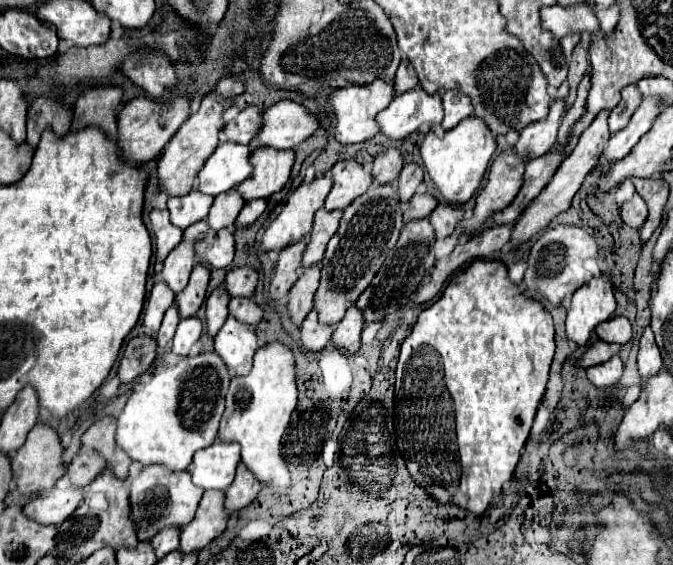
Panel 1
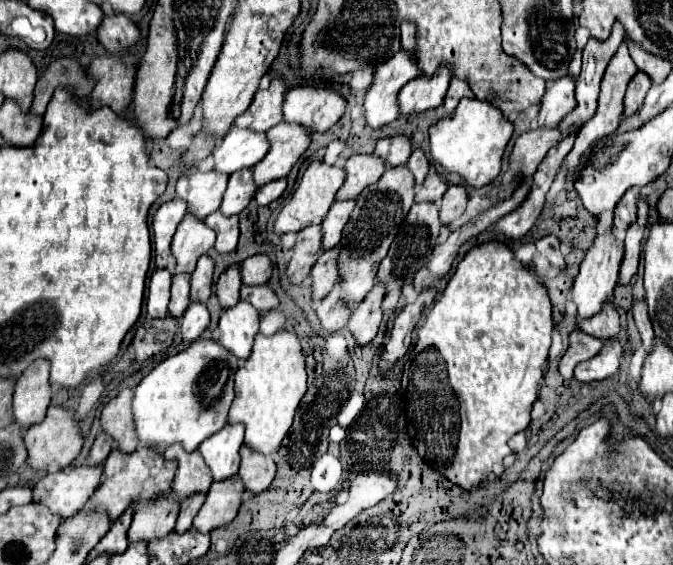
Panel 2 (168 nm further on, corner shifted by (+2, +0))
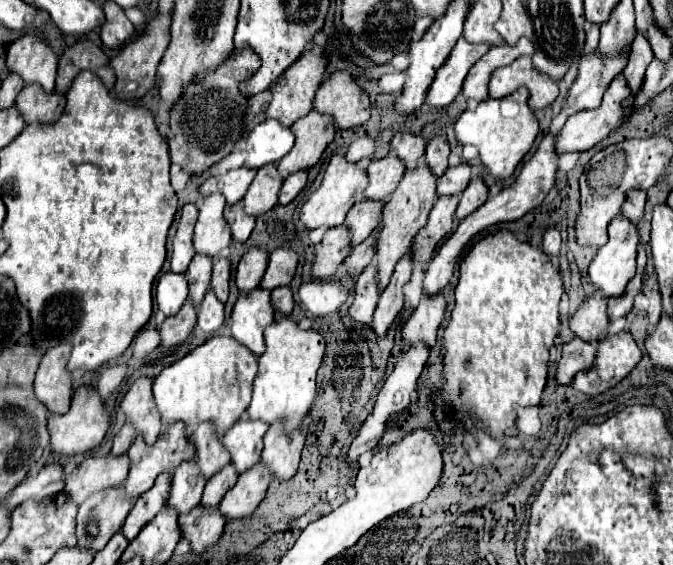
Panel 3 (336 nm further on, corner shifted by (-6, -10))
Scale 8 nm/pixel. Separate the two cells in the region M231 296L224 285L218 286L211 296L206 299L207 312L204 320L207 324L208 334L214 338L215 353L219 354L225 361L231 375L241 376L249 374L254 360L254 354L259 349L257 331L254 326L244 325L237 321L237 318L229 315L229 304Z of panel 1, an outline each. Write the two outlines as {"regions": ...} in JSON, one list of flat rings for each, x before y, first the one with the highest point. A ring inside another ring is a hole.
{"regions":[[[224,285,215,288,215,290,211,292,211,296,206,299,207,312,204,320,207,324,208,334,213,338,230,316,230,300,231,296]],[[230,315,214,336,215,353,225,361,231,375,249,374,259,338,254,326,244,325]]]}

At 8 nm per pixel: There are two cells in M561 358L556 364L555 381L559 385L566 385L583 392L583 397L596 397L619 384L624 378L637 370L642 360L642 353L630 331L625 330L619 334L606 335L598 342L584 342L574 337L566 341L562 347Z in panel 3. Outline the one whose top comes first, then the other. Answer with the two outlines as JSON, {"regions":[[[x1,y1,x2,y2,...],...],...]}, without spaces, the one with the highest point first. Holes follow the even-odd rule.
{"regions":[[[628,330,619,332,619,334,606,335,602,340,595,342,595,345,596,353,592,367,576,372,569,385,569,388,575,388,575,390,587,394,583,396,587,398,601,395,601,393,605,393,605,391,619,384,628,374,639,368,638,363,642,360,641,350]],[[577,337,571,341,566,341,562,347,561,358,556,364,555,381,557,384,569,387,576,372,592,367,595,353,595,342,584,342]]]}

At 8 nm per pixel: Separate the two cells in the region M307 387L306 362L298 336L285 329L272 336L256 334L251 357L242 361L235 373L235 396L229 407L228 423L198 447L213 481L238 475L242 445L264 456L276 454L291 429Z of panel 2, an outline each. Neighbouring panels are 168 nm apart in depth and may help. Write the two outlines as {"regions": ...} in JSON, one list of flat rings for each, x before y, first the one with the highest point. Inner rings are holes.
{"regions":[[[282,329,272,336,255,335,251,357,241,362,234,379,234,399,228,423,243,425,244,445,255,453,272,457,281,447,308,387,302,346,296,334]],[[227,423,219,433,211,435,198,447,213,481,219,482,238,475,240,448,244,445,243,425]]]}

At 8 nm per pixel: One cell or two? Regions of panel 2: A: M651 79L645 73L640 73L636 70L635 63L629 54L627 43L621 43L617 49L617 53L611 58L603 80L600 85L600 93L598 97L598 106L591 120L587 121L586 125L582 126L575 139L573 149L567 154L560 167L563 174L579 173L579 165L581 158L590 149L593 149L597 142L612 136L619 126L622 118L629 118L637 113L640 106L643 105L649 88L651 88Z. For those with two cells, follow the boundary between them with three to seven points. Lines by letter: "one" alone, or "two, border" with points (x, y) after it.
A: two, border (637, 70), (627, 83), (624, 91), (622, 117)

